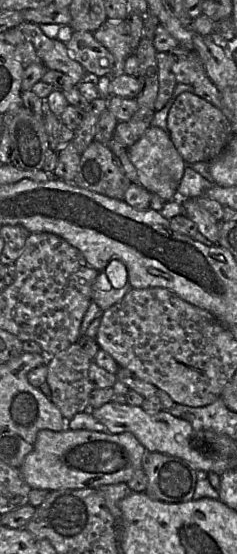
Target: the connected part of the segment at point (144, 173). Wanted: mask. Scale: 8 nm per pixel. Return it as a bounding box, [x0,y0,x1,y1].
[127,126,187,201]

